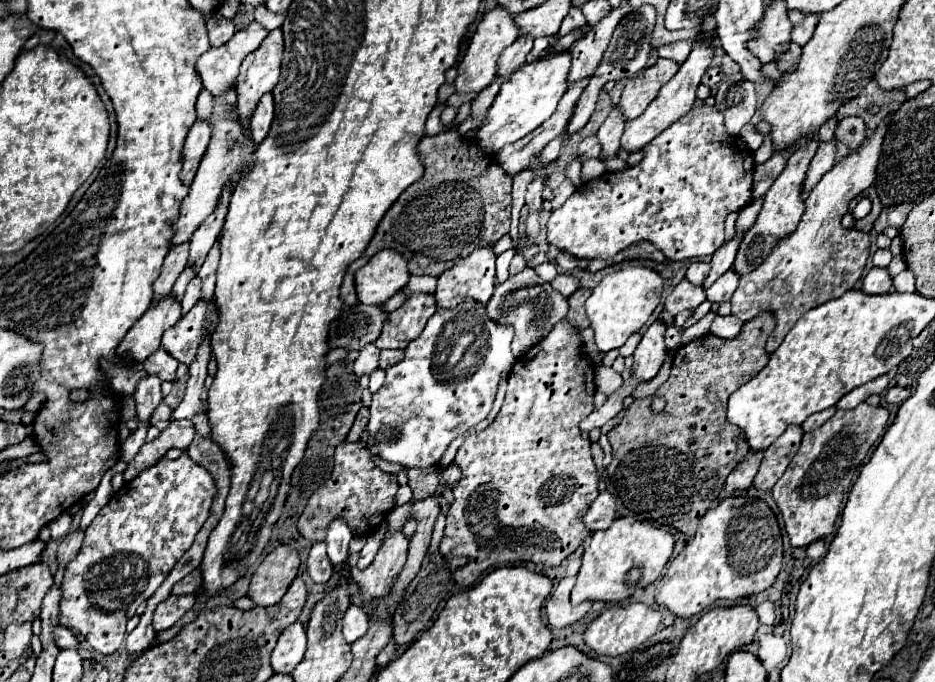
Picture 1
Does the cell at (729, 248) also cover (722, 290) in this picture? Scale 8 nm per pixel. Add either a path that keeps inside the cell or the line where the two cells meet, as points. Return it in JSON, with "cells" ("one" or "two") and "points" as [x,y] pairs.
{"cells":"two","points":[[705,290],[710,289],[716,282],[716,279],[723,276],[725,272],[728,272],[728,269],[733,268]]}

